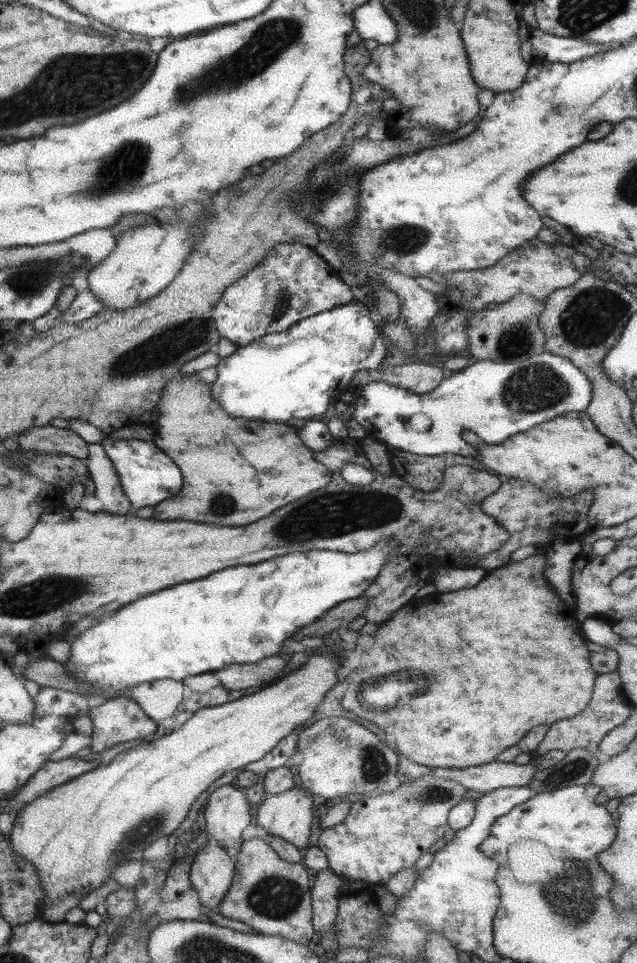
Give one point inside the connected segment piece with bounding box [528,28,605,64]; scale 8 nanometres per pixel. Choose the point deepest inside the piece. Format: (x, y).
(552, 48)

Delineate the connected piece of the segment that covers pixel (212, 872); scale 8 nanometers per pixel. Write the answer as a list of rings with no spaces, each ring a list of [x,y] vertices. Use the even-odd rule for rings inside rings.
[[[216,845],[202,846],[197,850],[190,869],[189,881],[191,887],[197,892],[198,901],[205,906],[205,908],[209,908],[209,910],[216,912],[221,898],[225,896],[225,892],[227,892],[229,886],[231,886],[234,874],[233,855]]]

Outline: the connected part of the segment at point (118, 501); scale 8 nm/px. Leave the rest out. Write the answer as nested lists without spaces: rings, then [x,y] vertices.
[[[100,443],[87,445],[86,470],[94,485],[94,496],[107,514],[125,514],[131,504],[125,498],[119,478],[110,464]]]

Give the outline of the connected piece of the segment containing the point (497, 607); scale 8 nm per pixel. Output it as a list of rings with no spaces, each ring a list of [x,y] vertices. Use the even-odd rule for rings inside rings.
[[[543,554],[531,555],[519,562],[507,562],[501,568],[495,568],[486,572],[483,580],[478,582],[475,586],[459,589],[449,593],[435,593],[428,594],[419,598],[414,596],[409,599],[401,608],[395,610],[390,618],[381,623],[380,627],[370,635],[371,642],[373,642],[369,648],[363,650],[363,662],[361,666],[355,668],[355,672],[347,675],[347,687],[341,699],[341,707],[346,711],[352,712],[359,718],[365,718],[365,720],[371,720],[375,726],[383,730],[387,734],[393,734],[395,741],[392,745],[393,749],[399,754],[411,762],[421,764],[421,766],[427,766],[429,768],[469,768],[469,766],[479,766],[480,764],[487,764],[495,759],[498,754],[501,754],[505,748],[517,744],[519,739],[525,736],[525,733],[534,726],[541,726],[541,724],[550,725],[557,720],[563,720],[563,718],[571,718],[579,715],[585,705],[591,698],[594,680],[596,679],[596,672],[591,668],[589,664],[589,649],[585,648],[583,644],[583,638],[581,638],[581,630],[579,630],[579,624],[575,618],[569,618],[571,610],[557,598],[557,594],[551,592],[551,586],[549,582],[543,577],[543,569],[545,569],[545,556]],[[383,644],[387,646],[387,658],[393,658],[393,664],[381,664],[379,656],[383,656]],[[399,666],[411,666],[415,670],[431,670],[435,672],[435,682],[431,682],[431,686],[419,686],[415,684],[417,680],[413,678],[399,678],[399,706],[401,708],[393,708],[389,712],[367,712],[361,708],[359,704],[359,696],[361,690],[364,688],[363,681],[371,680],[371,678],[377,678],[377,676],[383,676],[385,672],[395,672],[399,670]]]

